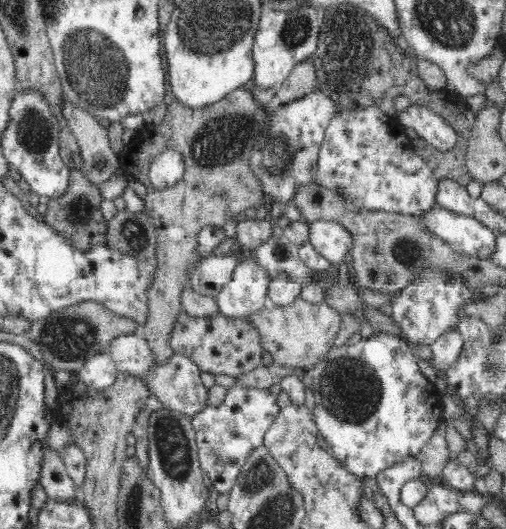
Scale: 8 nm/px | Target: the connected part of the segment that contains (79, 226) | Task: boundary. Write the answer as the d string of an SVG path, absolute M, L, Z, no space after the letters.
M70 170L70 186L64 196L48 199L48 210L46 220L50 227L62 234L76 249L86 252L88 248L98 245L106 245L107 222L102 216L100 204L102 198L99 190L79 170Z

